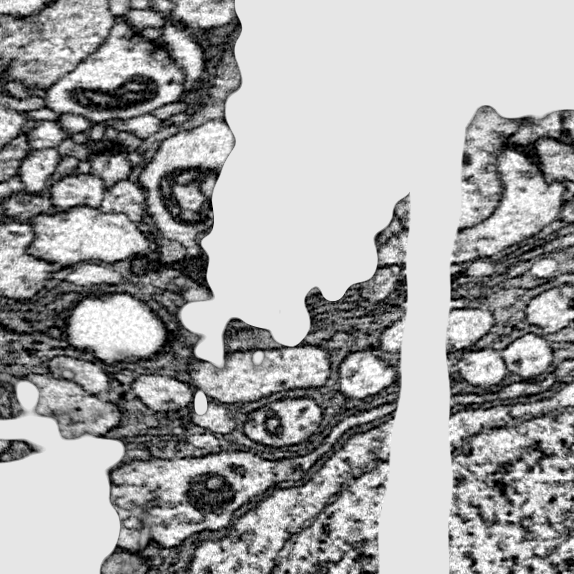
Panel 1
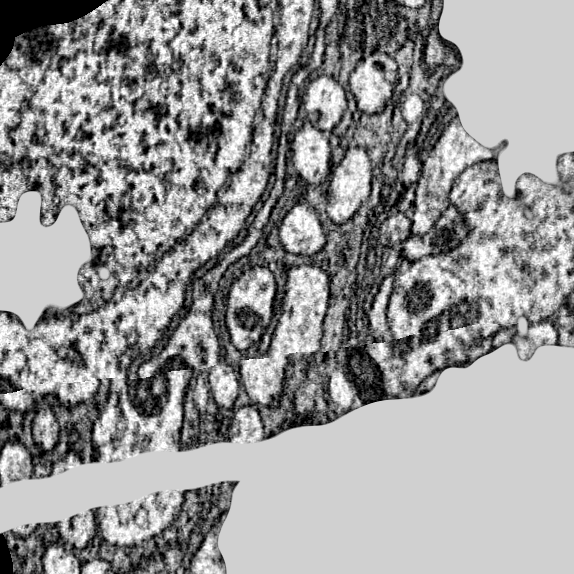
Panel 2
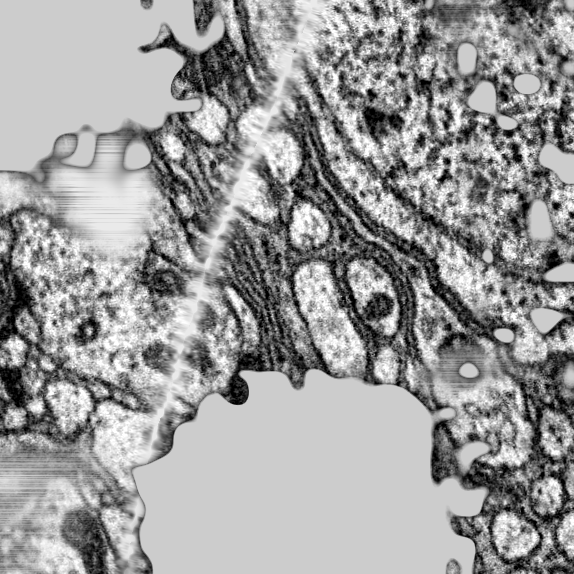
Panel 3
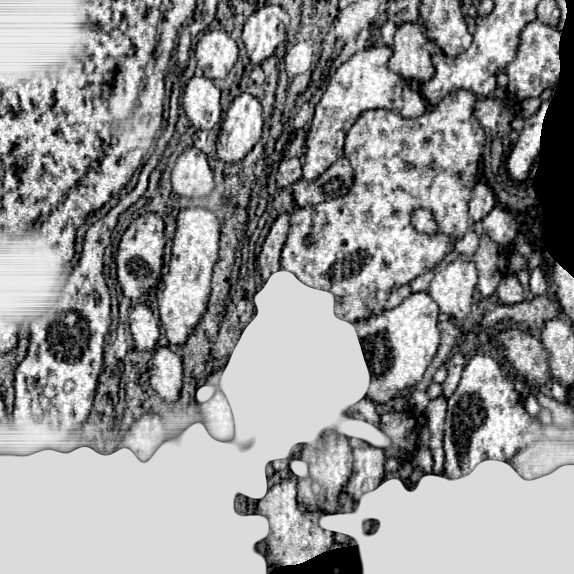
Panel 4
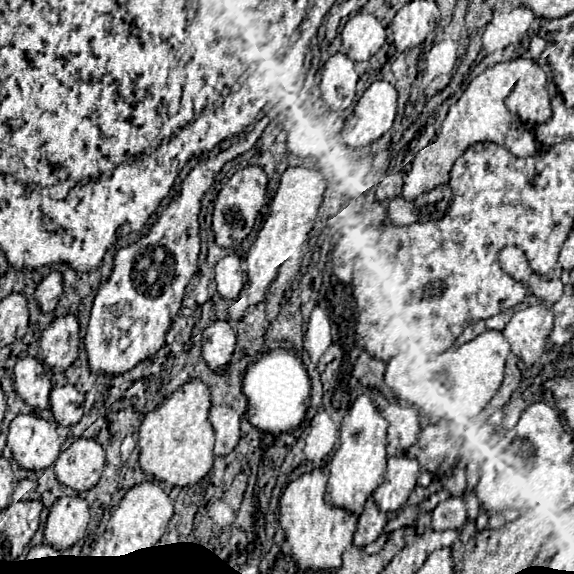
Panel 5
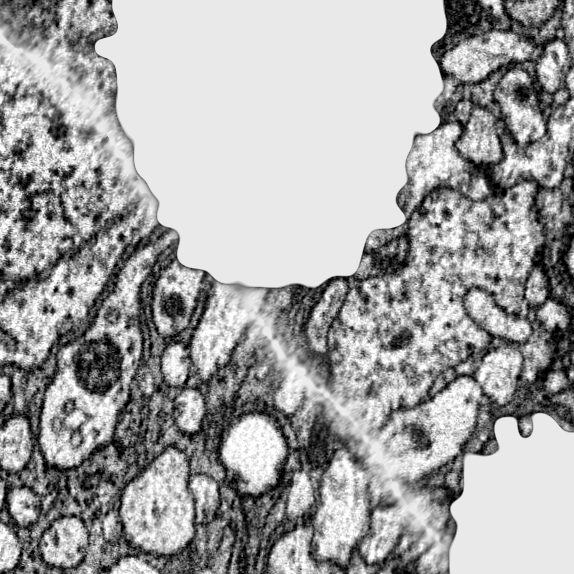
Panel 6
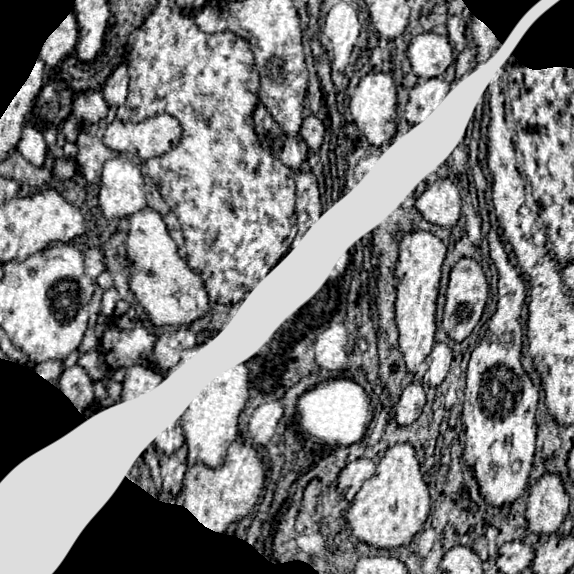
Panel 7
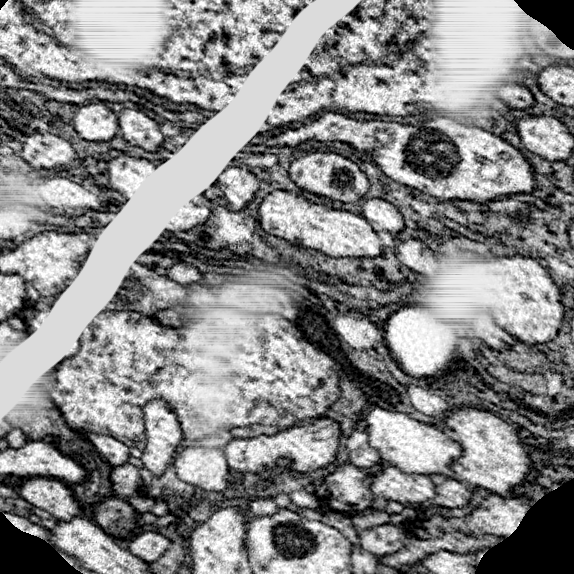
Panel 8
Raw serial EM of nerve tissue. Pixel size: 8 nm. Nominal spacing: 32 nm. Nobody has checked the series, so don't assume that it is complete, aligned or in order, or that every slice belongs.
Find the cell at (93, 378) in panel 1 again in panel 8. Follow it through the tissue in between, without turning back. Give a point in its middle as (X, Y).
(485, 329)

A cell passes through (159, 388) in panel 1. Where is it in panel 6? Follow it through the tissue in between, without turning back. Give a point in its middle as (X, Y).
(188, 409)

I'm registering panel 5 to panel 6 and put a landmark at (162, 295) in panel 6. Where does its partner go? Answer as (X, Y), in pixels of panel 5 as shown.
(222, 205)

